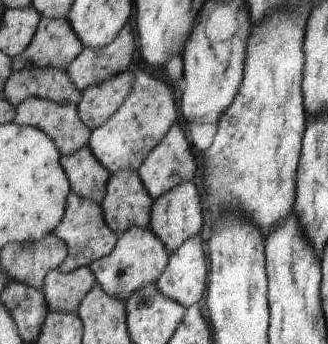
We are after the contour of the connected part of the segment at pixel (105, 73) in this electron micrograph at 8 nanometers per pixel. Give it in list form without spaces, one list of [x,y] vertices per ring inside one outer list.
[[[126,24],[118,37],[105,48],[85,47],[83,52],[68,66],[66,71],[79,90],[89,89],[110,81],[118,74],[129,70],[135,54],[135,36],[133,28]]]

